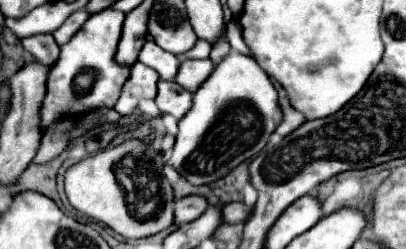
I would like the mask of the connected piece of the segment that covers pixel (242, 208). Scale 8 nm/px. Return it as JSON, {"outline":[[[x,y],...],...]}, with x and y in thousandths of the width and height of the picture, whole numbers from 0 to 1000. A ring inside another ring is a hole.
{"outline":[[[562,815],[552,823],[547,855],[552,855],[552,896],[601,896],[621,855],[621,831],[611,831],[606,815]]]}

